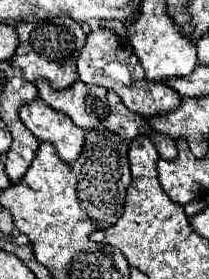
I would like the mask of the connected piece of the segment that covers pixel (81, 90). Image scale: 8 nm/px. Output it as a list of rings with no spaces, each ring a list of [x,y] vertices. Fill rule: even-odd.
[[[42,79],[36,83],[36,87],[42,101],[46,101],[52,109],[68,115],[84,131],[98,129],[108,117],[110,107],[106,103],[104,87],[90,87],[78,81],[70,89],[54,91],[48,81]]]

